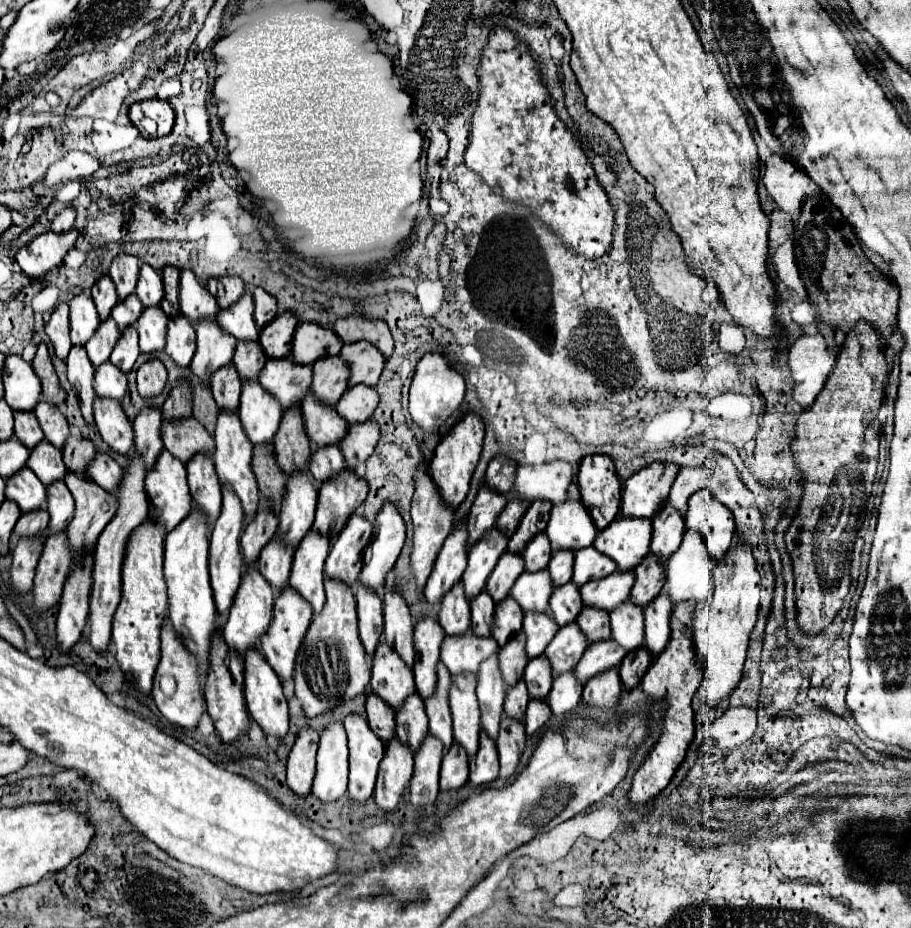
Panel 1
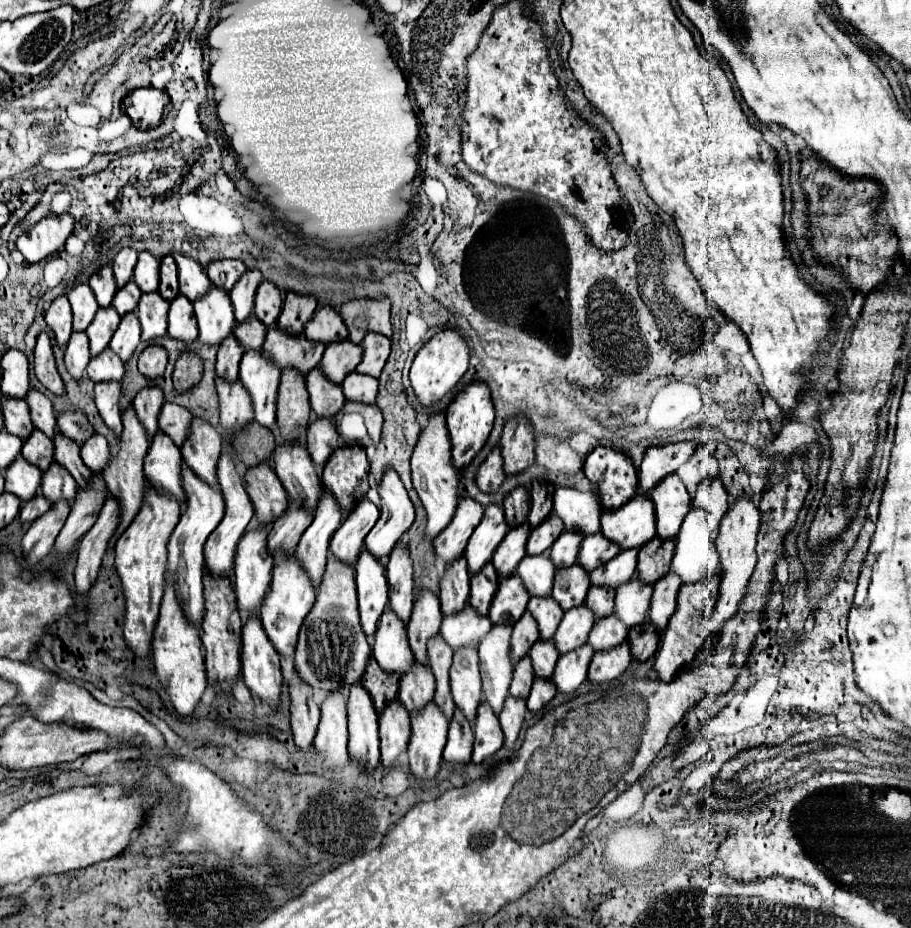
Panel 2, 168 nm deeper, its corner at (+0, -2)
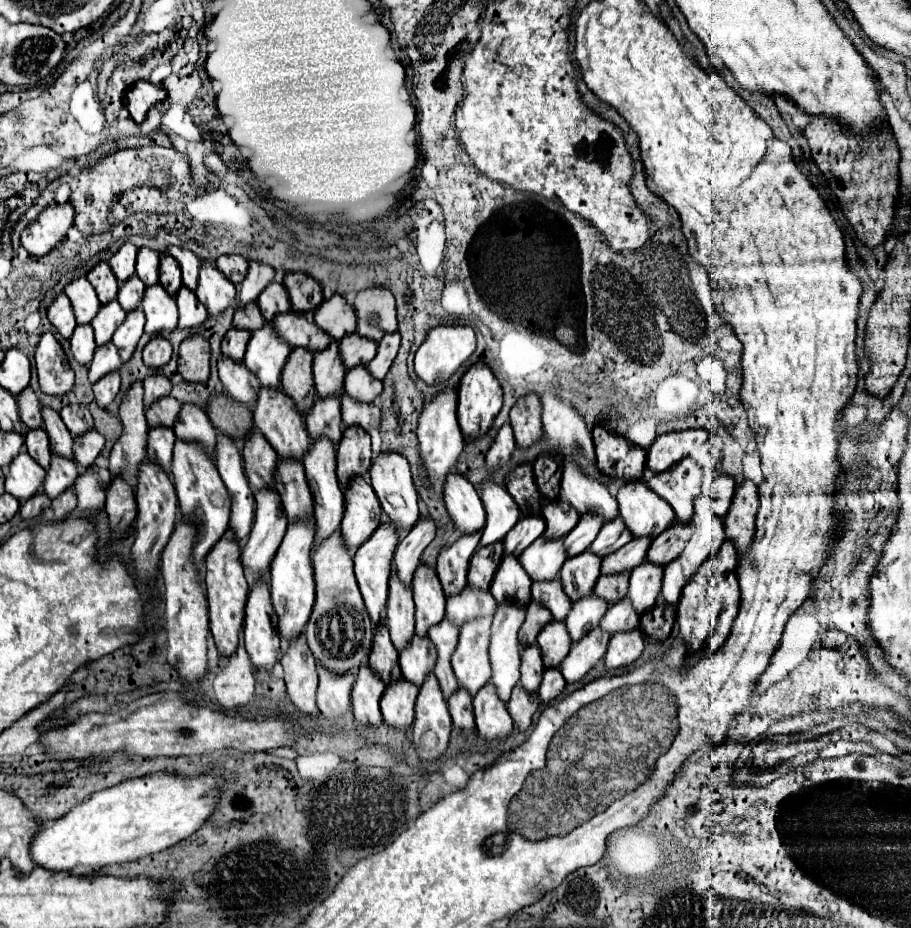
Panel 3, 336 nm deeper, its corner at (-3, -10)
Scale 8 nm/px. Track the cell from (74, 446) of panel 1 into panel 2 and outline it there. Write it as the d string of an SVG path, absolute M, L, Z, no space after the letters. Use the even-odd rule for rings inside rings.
M81 410L57 414L57 426L59 426L61 434L69 436L77 444L83 444L89 436L93 436L93 426L89 424L85 412L81 412Z

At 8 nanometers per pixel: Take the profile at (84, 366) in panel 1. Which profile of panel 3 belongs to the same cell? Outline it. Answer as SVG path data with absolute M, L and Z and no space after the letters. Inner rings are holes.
M86 324L86 326L76 326L72 338L70 338L70 344L72 344L72 354L74 354L74 360L82 366L90 364L92 362L92 356L94 356L94 350L96 350L96 344L94 344L94 332L92 332L92 326Z

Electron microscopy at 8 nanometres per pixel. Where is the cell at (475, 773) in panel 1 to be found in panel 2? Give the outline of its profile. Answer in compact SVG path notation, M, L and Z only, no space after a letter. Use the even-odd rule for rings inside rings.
M481 702L475 716L475 748L473 762L481 764L487 756L495 754L503 746L503 730L499 718L493 714L487 702Z

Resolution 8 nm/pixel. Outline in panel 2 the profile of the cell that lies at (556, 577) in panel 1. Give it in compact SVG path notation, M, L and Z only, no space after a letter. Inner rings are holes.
M563 532L551 546L551 560L557 568L563 568L563 566L571 566L577 562L577 552L579 552L579 546L581 546L581 540L583 540L583 534L581 532Z

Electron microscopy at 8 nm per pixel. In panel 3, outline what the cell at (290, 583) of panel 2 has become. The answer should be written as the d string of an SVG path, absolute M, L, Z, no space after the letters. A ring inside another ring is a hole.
M314 520L312 522L296 522L288 524L286 536L272 560L270 568L270 596L274 612L278 614L278 634L280 638L292 642L296 640L310 618L314 606L314 570L310 562L310 548L314 540Z

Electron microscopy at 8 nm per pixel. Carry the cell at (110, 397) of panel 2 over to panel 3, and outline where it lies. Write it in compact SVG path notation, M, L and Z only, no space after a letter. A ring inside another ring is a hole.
M112 372L110 376L104 376L94 384L94 396L100 408L108 408L108 404L114 402L116 394L120 390L120 374Z

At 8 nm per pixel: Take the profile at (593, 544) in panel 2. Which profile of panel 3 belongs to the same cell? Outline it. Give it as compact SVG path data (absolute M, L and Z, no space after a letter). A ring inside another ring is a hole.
M620 518L616 520L610 520L606 524L602 524L602 530L600 534L596 536L596 540L590 544L590 552L600 556L600 558L606 558L608 554L620 550L624 544L628 544L632 540L632 534L624 528L624 522Z

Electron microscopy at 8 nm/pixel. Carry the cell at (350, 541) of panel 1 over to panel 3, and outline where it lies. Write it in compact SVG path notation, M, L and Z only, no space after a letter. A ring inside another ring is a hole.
M360 476L352 480L344 496L346 496L346 512L340 530L342 530L344 546L350 552L354 552L380 526L382 508L372 486L366 484L364 478Z

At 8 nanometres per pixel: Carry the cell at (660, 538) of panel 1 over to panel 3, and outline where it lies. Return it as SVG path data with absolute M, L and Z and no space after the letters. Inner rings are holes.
M684 458L672 470L648 480L648 488L672 506L676 522L688 524L694 514L694 500L700 496L702 476L704 472L690 458Z

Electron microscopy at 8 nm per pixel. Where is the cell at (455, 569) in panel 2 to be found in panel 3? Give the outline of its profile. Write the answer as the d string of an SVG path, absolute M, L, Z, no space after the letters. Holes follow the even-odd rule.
M482 532L470 534L470 536L460 536L452 546L444 548L438 556L438 578L444 588L446 596L456 596L468 586L468 568L470 568L470 558L478 548Z

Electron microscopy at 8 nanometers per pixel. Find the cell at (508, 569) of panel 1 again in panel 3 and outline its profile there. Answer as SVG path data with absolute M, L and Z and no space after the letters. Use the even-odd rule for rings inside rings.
M526 516L520 518L518 524L508 532L508 536L504 538L504 554L506 556L516 556L520 558L520 554L536 540L542 536L546 524L542 516Z

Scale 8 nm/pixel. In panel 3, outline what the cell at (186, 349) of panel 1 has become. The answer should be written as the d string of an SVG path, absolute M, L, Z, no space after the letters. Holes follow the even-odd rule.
M180 288L180 292L176 294L176 302L178 302L178 328L186 330L186 328L198 328L200 324L204 324L204 320L208 318L206 308L196 300L196 294L190 292L188 288Z

